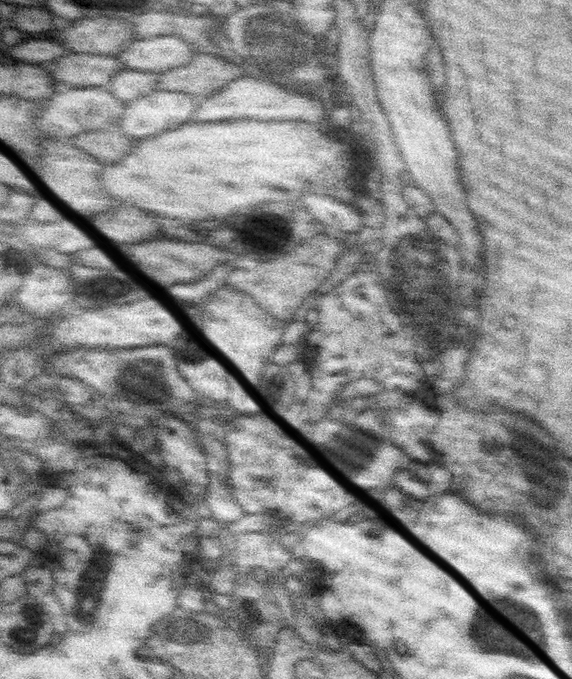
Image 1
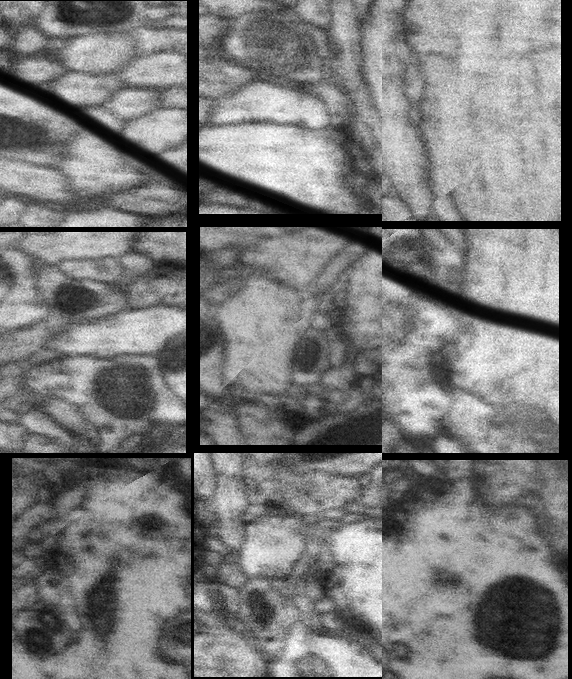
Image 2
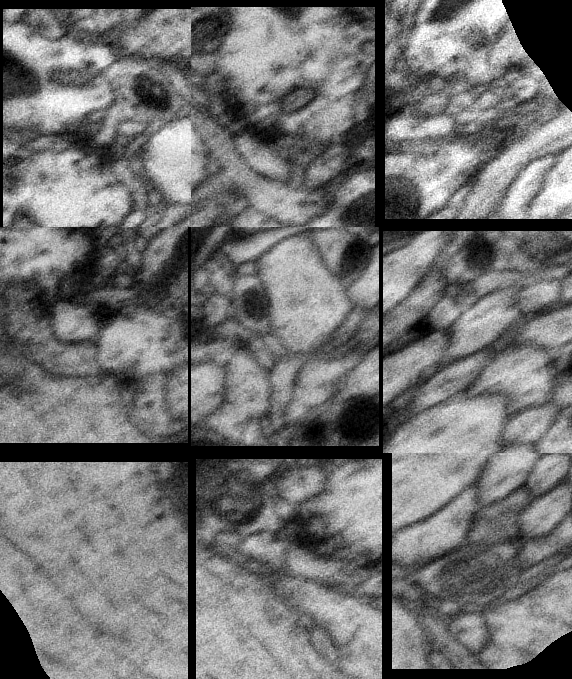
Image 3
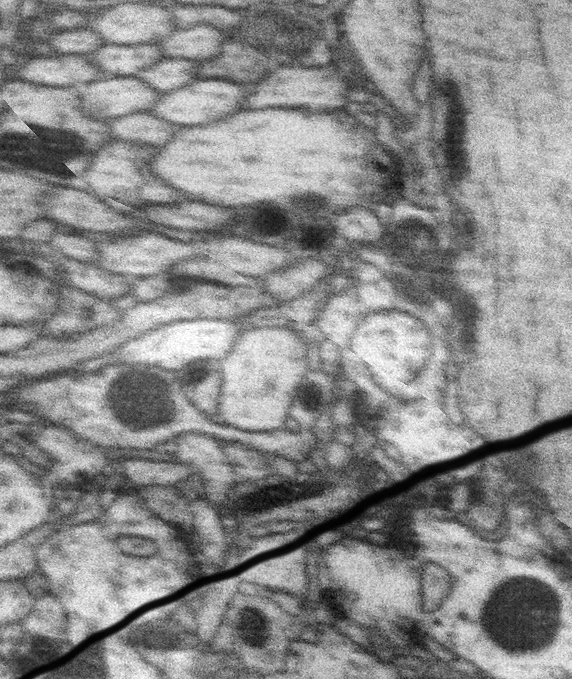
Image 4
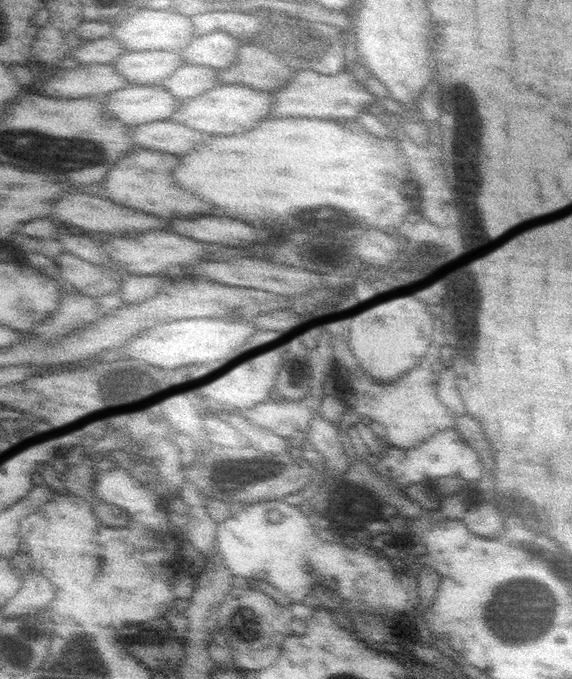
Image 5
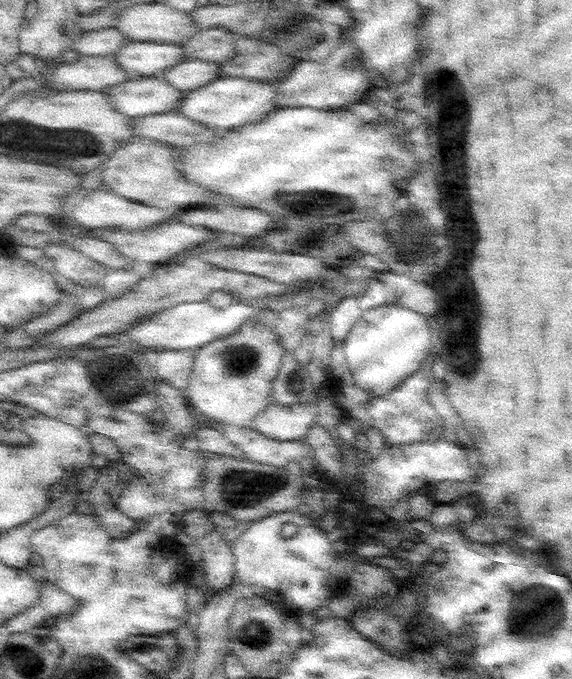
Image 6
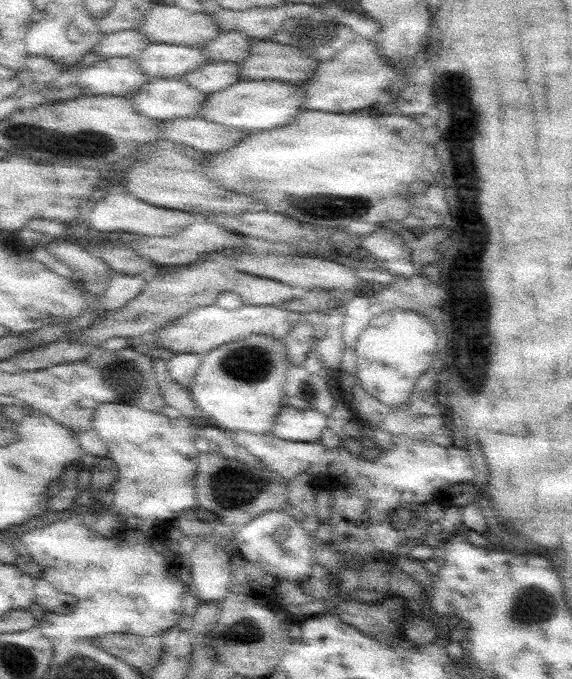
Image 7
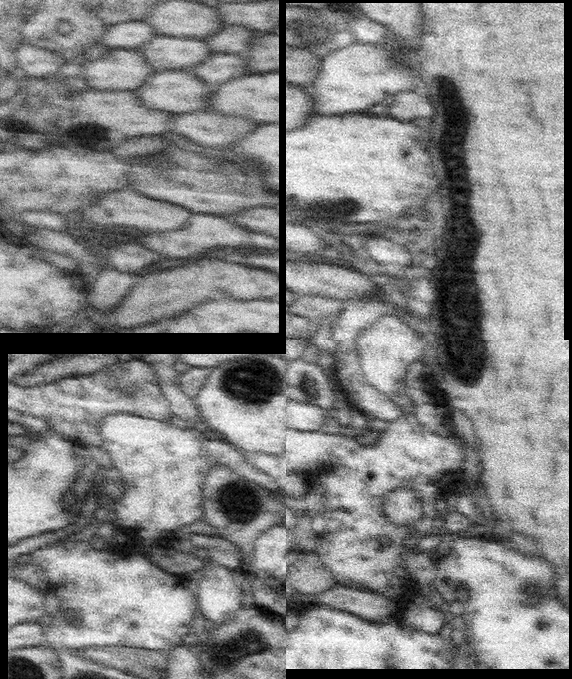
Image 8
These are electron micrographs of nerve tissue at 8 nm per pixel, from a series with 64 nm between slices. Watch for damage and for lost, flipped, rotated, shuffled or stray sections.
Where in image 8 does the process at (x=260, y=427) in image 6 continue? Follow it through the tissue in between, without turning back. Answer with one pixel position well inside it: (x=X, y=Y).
(x=296, y=415)

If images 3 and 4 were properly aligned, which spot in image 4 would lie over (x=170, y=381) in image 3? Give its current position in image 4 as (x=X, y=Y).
(x=406, y=367)

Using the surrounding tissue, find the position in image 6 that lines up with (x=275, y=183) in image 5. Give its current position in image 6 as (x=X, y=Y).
(x=262, y=171)

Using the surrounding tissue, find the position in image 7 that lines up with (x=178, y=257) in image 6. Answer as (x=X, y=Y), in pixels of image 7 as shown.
(x=187, y=259)

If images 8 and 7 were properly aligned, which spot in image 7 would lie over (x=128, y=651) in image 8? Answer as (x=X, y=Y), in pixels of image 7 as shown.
(x=121, y=637)

